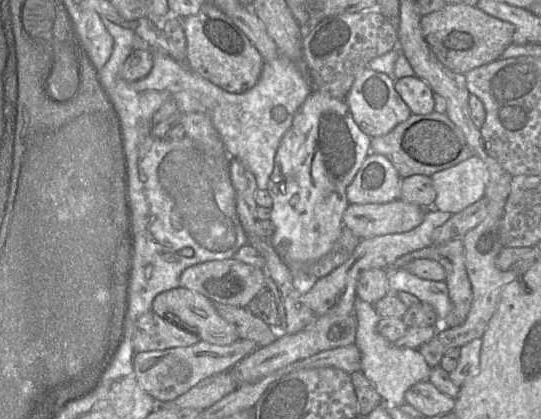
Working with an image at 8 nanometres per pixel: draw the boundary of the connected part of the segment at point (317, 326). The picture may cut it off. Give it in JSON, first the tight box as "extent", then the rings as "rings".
{"extent":[229,314,357,386],"rings":[[[354,314],[323,315],[295,334],[280,334],[277,340],[266,347],[257,348],[229,371],[238,386],[255,383],[270,373],[324,350],[348,346],[356,341],[357,321]]]}

